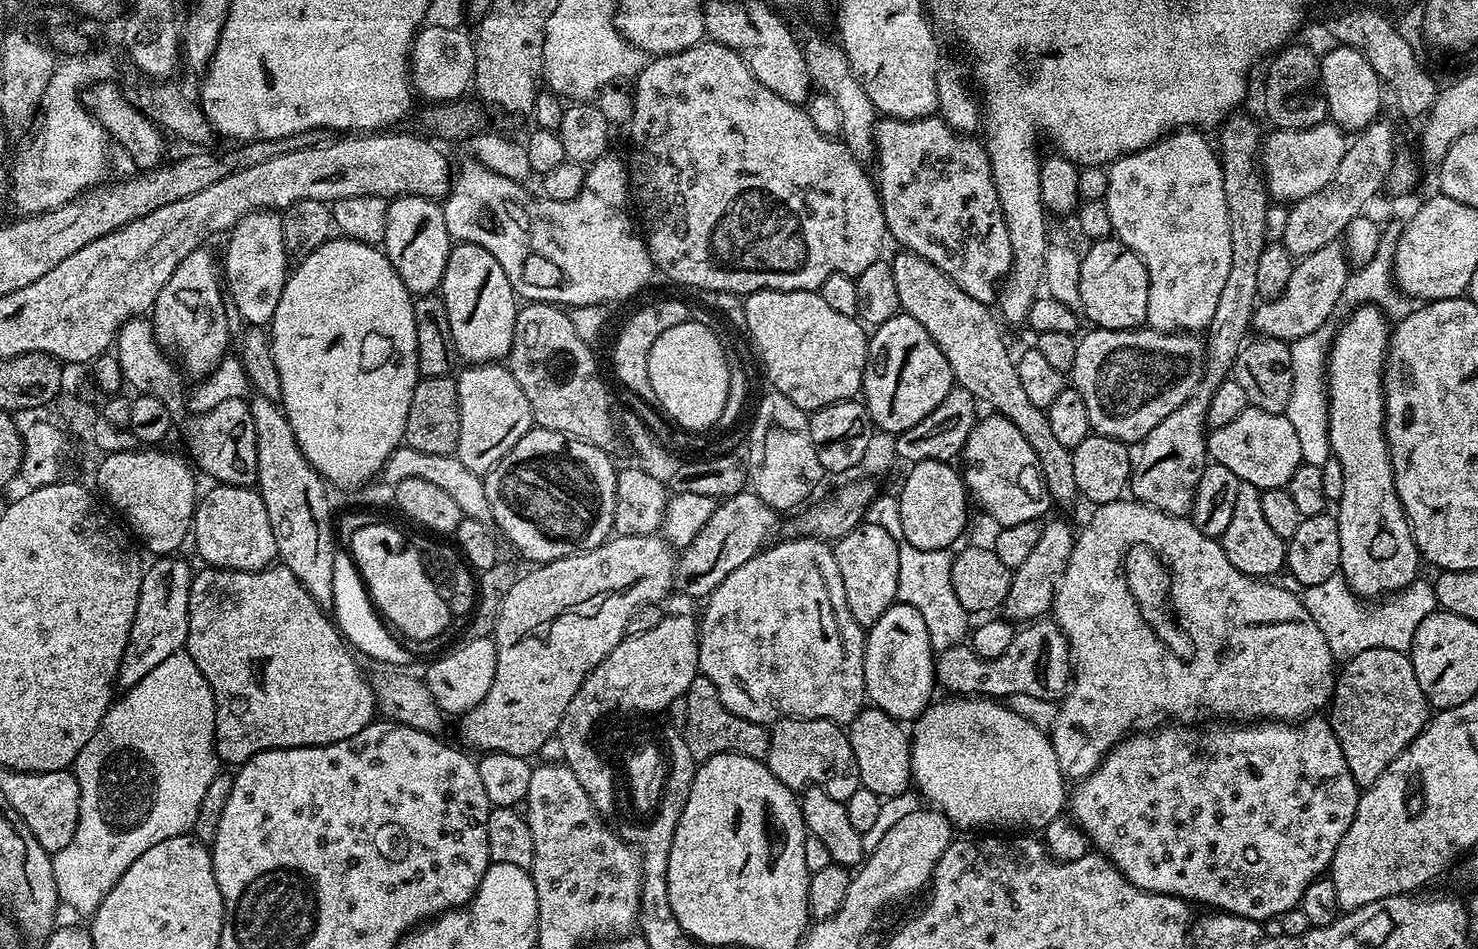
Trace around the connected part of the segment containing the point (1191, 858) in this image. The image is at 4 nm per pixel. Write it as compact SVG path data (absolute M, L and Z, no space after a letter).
M1316 714L1311 718L1301 719L1299 722L1281 722L1278 719L1269 719L1267 722L1252 722L1249 728L1160 728L1157 732L1140 732L1133 731L1131 734L1123 737L1119 744L1116 744L1108 751L1104 761L1098 765L1090 775L1085 776L1083 780L1075 785L1076 788L1071 789L1070 795L1067 797L1066 804L1071 810L1071 819L1077 826L1088 836L1088 843L1099 855L1105 856L1131 884L1138 886L1147 892L1157 892L1163 896L1179 896L1180 899L1196 904L1209 904L1209 909L1229 912L1232 916L1241 916L1247 920L1255 920L1257 922L1268 922L1268 919L1279 918L1284 912L1290 911L1301 903L1306 888L1310 886L1310 882L1321 879L1331 869L1332 859L1338 850L1338 842L1342 842L1342 838L1346 834L1346 830L1350 830L1350 822L1354 822L1354 814L1358 810L1358 802L1360 801L1360 793L1362 791L1359 784L1354 782L1354 774L1350 774L1350 766L1346 766L1346 754L1342 754L1342 746L1338 742L1338 738L1334 734L1331 723L1327 719L1322 718L1323 715Z

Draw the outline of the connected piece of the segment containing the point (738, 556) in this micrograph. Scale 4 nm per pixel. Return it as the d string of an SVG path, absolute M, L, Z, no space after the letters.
M745 490L736 496L727 497L717 503L714 514L710 514L710 522L698 530L694 542L682 549L676 556L674 588L678 593L685 592L688 596L707 598L738 566L742 566L751 556L756 555L765 547L768 535L778 519L773 509L767 508L756 497L755 492Z

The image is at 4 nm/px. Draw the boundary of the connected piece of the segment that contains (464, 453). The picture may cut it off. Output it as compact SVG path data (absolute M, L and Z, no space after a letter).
M500 362L464 366L455 382L460 425L454 454L469 470L487 474L506 458L506 454L510 454L510 450L514 450L514 446L518 446L527 432L532 431L534 421L530 402L526 402L526 394L522 394L522 386L518 386L512 371Z

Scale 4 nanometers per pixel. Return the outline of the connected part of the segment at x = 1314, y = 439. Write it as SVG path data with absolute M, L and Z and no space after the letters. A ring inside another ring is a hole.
M1320 327L1312 334L1291 341L1290 366L1292 367L1292 389L1286 413L1290 426L1298 433L1298 446L1302 446L1302 461L1319 468L1332 456L1328 433L1328 353L1334 339L1333 329Z

